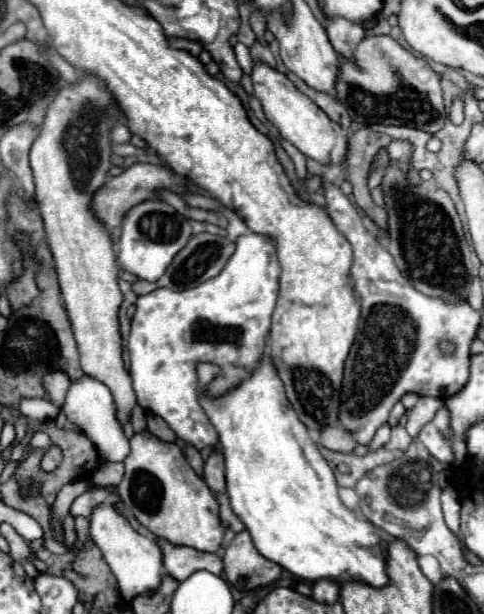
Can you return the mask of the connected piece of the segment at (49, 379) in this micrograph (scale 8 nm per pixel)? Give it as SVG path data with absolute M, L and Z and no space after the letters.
M48 372L44 376L44 386L50 392L50 402L54 406L62 408L64 400L66 400L66 394L68 394L68 388L70 388L68 376L64 372Z

